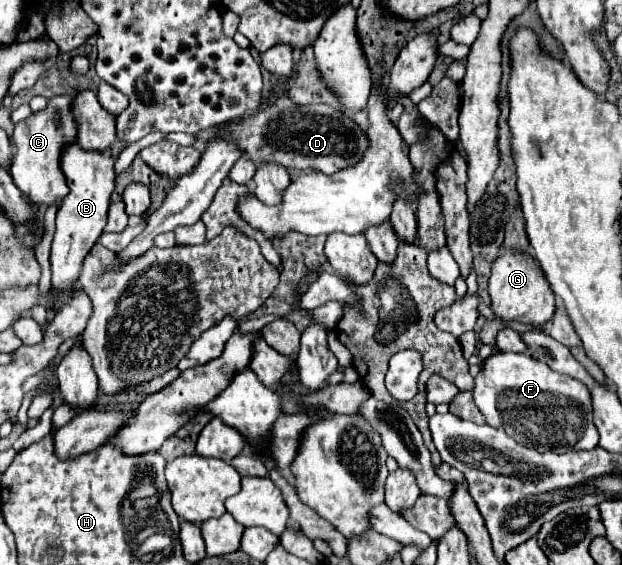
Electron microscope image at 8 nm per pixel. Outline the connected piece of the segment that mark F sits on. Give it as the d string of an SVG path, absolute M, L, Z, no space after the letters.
M501 329L495 343L499 351L485 359L473 387L475 405L485 415L487 425L501 427L509 437L519 441L519 445L535 447L539 453L589 451L597 447L599 435L593 425L593 407L587 387L525 355L527 347L513 329Z

